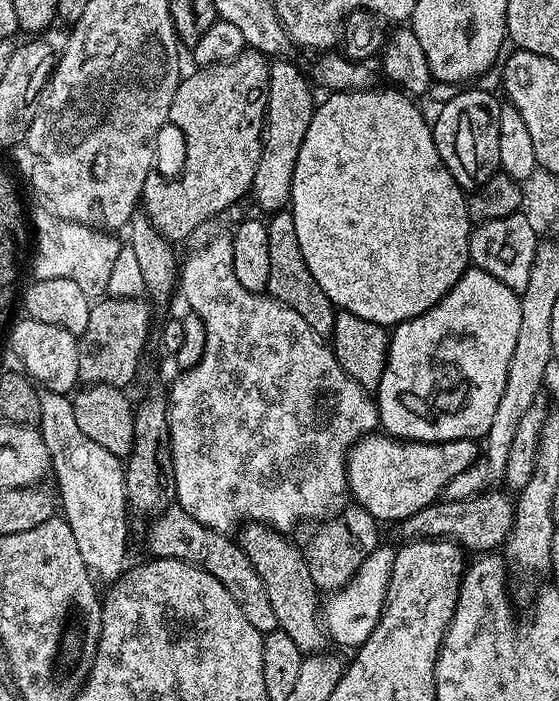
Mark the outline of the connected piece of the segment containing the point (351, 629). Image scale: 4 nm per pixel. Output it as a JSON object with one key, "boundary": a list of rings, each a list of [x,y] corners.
{"boundary":[[[381,546],[374,549],[364,559],[362,566],[358,566],[354,578],[350,578],[347,586],[331,593],[323,601],[322,623],[326,629],[327,639],[331,643],[333,640],[334,643],[341,644],[344,648],[355,650],[366,642],[366,638],[370,638],[386,598],[393,555],[391,547],[388,549],[387,546]]]}

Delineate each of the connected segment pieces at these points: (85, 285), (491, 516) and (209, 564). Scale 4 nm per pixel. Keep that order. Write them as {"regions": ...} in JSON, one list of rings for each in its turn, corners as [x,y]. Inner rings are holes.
{"regions":[[[[41,208],[34,220],[34,252],[32,264],[33,277],[37,280],[49,278],[69,278],[81,287],[82,292],[90,300],[96,300],[107,293],[110,273],[114,261],[120,253],[123,241],[118,240],[113,233],[98,230],[94,231],[89,225],[76,223],[57,215],[46,208]],[[93,232],[97,232],[94,234]]],[[[486,490],[479,496],[471,496],[468,500],[445,500],[418,510],[418,514],[410,514],[410,518],[399,521],[398,528],[404,538],[427,538],[429,540],[453,540],[461,548],[472,554],[488,554],[499,549],[508,539],[516,505],[507,491],[492,492]]],[[[179,506],[168,507],[151,522],[153,524],[148,528],[148,548],[153,557],[161,560],[181,560],[214,574],[214,578],[218,578],[218,582],[222,582],[222,586],[230,590],[230,598],[238,602],[238,610],[246,614],[246,622],[250,622],[254,630],[262,634],[277,631],[274,609],[270,606],[270,597],[266,595],[266,586],[262,586],[258,570],[254,570],[250,558],[235,539],[202,526],[202,522],[190,518],[190,514],[186,514],[186,510]]]]}

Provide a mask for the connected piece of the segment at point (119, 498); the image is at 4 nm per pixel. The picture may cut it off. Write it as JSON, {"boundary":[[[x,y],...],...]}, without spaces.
{"boundary":[[[40,392],[40,418],[38,427],[42,434],[42,442],[46,442],[51,475],[53,477],[56,475],[57,487],[55,486],[55,489],[58,491],[58,504],[62,509],[62,518],[70,526],[70,531],[74,533],[74,542],[78,542],[78,554],[82,554],[82,562],[86,562],[88,571],[92,573],[97,581],[108,580],[107,582],[115,582],[126,571],[124,559],[128,556],[128,516],[130,517],[130,507],[128,505],[127,488],[124,485],[125,461],[121,457],[110,454],[110,450],[105,450],[103,446],[98,446],[98,442],[90,442],[90,438],[86,438],[86,434],[82,434],[82,429],[78,427],[78,422],[74,418],[74,406],[71,399],[63,392]]]}

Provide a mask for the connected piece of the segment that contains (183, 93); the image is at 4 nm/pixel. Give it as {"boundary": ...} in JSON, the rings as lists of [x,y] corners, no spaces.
{"boundary":[[[245,50],[240,55],[228,60],[224,64],[214,64],[210,68],[200,68],[193,76],[185,75],[180,81],[178,90],[174,94],[174,102],[170,106],[168,119],[171,127],[176,127],[184,135],[184,173],[177,180],[163,180],[159,174],[153,174],[146,178],[144,195],[142,197],[142,208],[149,218],[150,223],[156,227],[165,239],[171,242],[177,240],[188,240],[192,231],[198,226],[215,221],[215,216],[227,213],[228,209],[239,205],[243,196],[247,197],[252,191],[254,174],[258,170],[258,158],[260,157],[260,145],[264,139],[264,115],[268,113],[268,66],[269,61],[261,53]]]}

